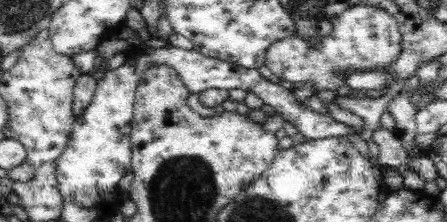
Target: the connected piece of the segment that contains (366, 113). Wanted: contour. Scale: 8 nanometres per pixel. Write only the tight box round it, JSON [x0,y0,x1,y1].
[334,80,406,137]

